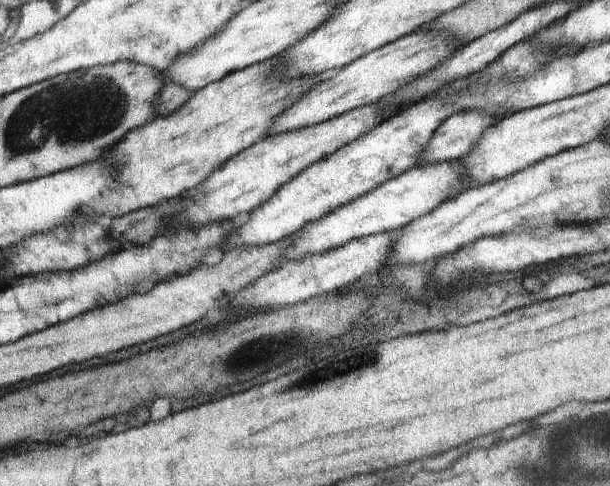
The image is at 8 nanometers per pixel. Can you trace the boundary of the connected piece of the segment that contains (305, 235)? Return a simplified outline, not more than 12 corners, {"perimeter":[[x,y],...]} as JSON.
{"perimeter":[[424,163],[300,230],[284,258],[403,228],[471,188]]}

